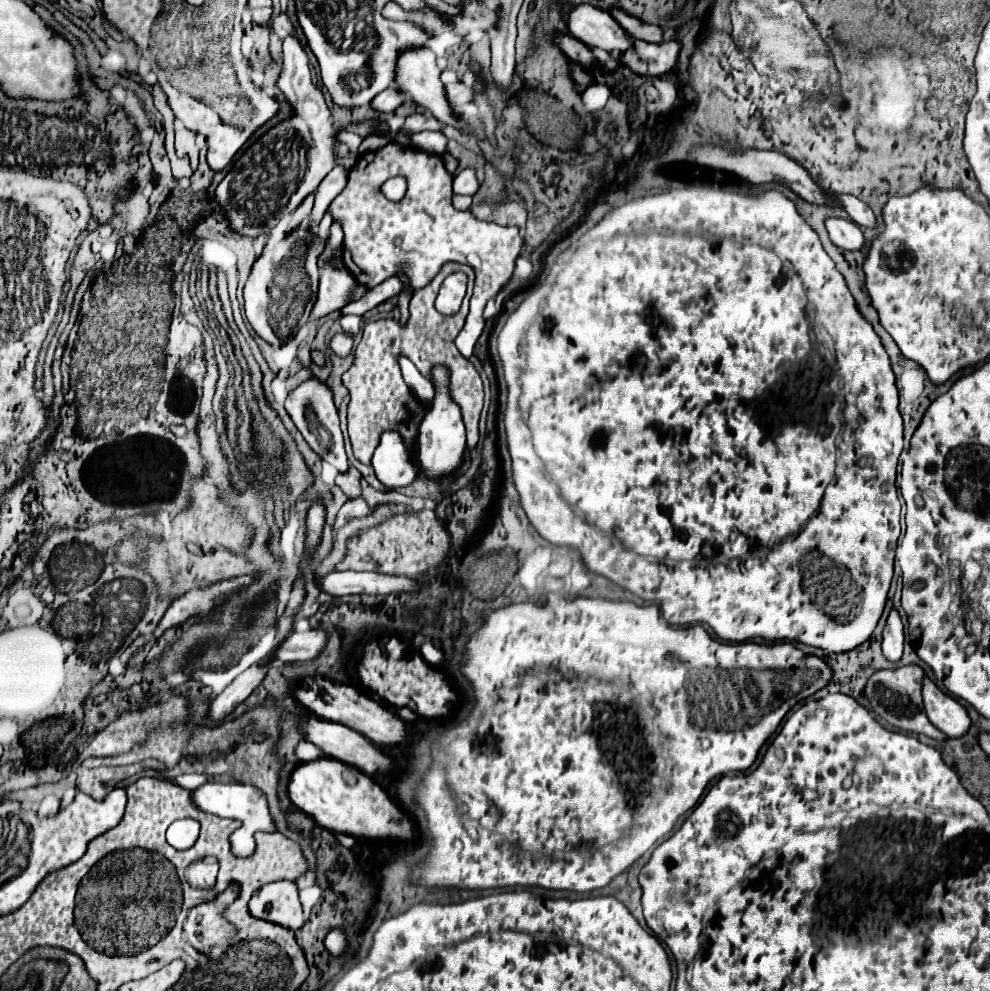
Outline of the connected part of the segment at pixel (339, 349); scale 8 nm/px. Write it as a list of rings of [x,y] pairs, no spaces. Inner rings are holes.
[[[336,334],[332,340],[330,340],[330,348],[338,354],[338,356],[348,356],[350,350],[352,350],[352,338],[348,334]]]

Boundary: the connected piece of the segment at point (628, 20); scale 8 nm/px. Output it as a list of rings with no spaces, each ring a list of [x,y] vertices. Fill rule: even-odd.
[[[612,10],[612,16],[626,28],[626,32],[628,32],[632,38],[644,40],[644,42],[654,42],[654,44],[664,42],[660,26],[644,24],[644,22],[640,22],[638,18],[634,18],[634,16],[630,16],[630,14],[622,12],[622,10]]]

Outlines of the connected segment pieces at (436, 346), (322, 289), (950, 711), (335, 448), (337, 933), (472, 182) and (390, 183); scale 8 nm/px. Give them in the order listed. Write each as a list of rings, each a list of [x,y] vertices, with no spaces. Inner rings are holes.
[[[450,262],[440,268],[436,278],[426,288],[414,290],[412,300],[410,300],[410,318],[406,320],[406,324],[400,324],[400,320],[392,320],[392,318],[376,320],[376,322],[364,320],[364,332],[362,332],[360,344],[354,350],[354,362],[348,368],[348,372],[344,372],[344,376],[342,376],[344,386],[350,392],[350,404],[348,404],[347,412],[348,436],[350,436],[350,442],[354,448],[354,456],[362,464],[370,466],[370,460],[380,442],[380,436],[386,430],[400,432],[410,454],[414,454],[414,450],[416,450],[420,420],[426,416],[428,404],[418,402],[418,398],[412,396],[410,388],[402,380],[402,372],[400,372],[400,364],[398,364],[400,356],[410,358],[418,366],[422,376],[428,378],[430,382],[432,382],[434,366],[444,364],[444,368],[448,368],[448,372],[450,372],[448,392],[462,410],[462,418],[464,418],[464,426],[466,426],[466,434],[468,434],[468,450],[476,450],[478,420],[480,420],[480,412],[484,406],[482,380],[480,380],[480,374],[474,368],[474,364],[468,358],[464,358],[454,344],[458,332],[464,326],[466,314],[468,314],[472,286],[474,286],[474,270],[470,266]],[[456,270],[460,270],[468,276],[468,294],[466,294],[466,300],[464,300],[464,306],[460,308],[460,312],[452,318],[450,316],[446,318],[446,316],[440,316],[440,312],[436,312],[434,300],[438,296],[438,288],[444,282],[444,278]]]
[[[324,268],[320,270],[320,284],[318,284],[318,298],[312,310],[312,318],[322,318],[336,308],[342,308],[348,304],[348,296],[354,288],[356,280],[354,276],[344,270],[332,270]]]
[[[924,678],[922,694],[926,714],[938,730],[942,730],[950,738],[960,738],[970,730],[972,722],[966,708],[952,696],[944,694],[930,678]]]
[[[306,380],[286,396],[284,408],[290,414],[296,428],[302,432],[304,440],[310,444],[310,448],[316,454],[320,454],[322,460],[330,462],[340,472],[348,472],[350,464],[348,464],[348,456],[344,450],[344,438],[342,438],[342,430],[340,430],[340,422],[338,422],[338,410],[334,406],[330,388],[318,380]]]
[[[336,926],[332,928],[326,938],[324,938],[324,946],[326,950],[334,956],[334,958],[342,958],[348,954],[348,948],[350,948],[350,942],[348,942],[348,936],[344,932],[342,926]]]
[[[464,168],[454,176],[454,194],[466,194],[466,196],[474,196],[480,188],[480,182],[476,178],[476,170],[474,168]]]
[[[390,178],[380,186],[380,192],[388,198],[388,200],[400,200],[406,192],[406,180],[404,178]]]

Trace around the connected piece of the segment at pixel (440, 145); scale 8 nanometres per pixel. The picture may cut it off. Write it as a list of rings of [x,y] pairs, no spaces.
[[[418,132],[410,136],[410,144],[420,148],[420,150],[428,150],[428,152],[436,152],[442,154],[444,146],[446,146],[446,136],[442,132]]]

